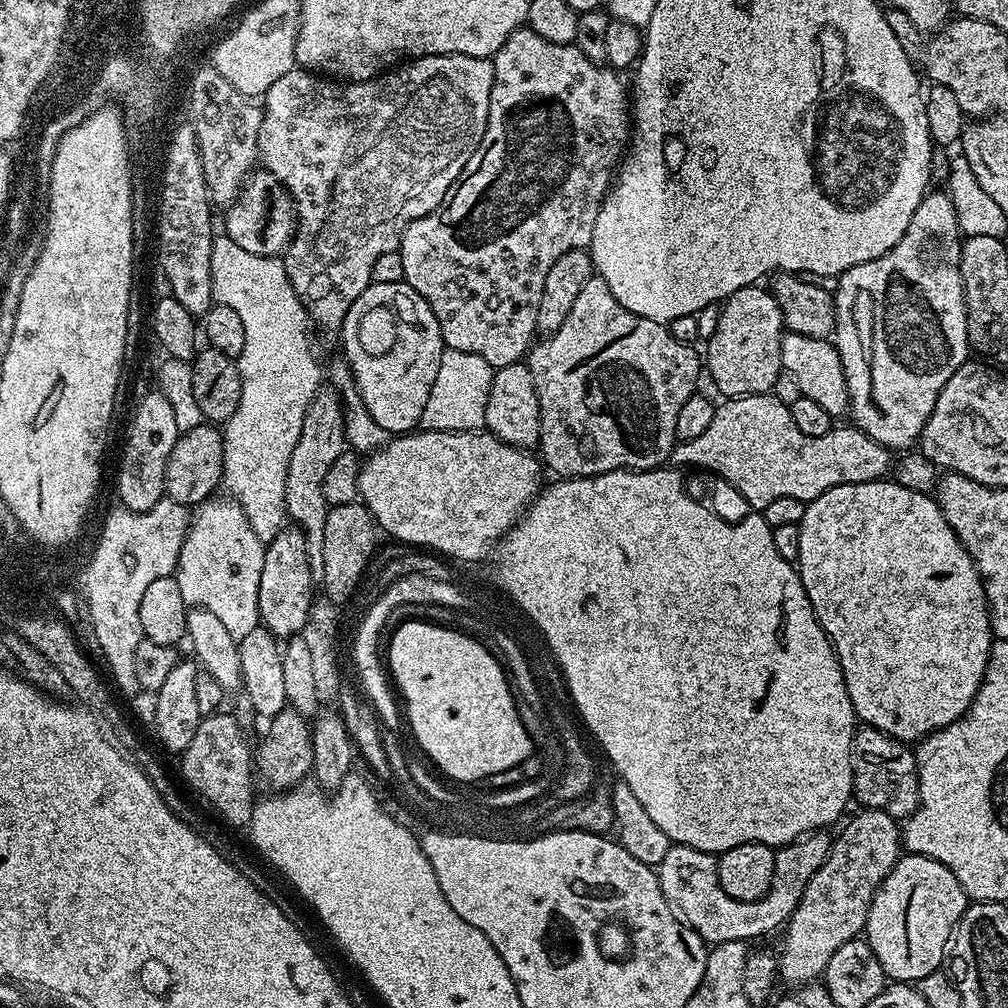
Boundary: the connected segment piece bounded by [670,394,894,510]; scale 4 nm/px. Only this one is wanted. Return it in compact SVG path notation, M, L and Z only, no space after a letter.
M776 395L737 396L717 403L709 428L698 434L698 438L679 441L672 449L670 460L680 470L703 470L726 478L726 482L730 482L734 490L740 491L742 498L746 498L754 510L770 506L774 498L798 498L807 502L834 486L883 480L889 475L894 464L893 453L874 442L874 438L870 438L870 434L862 429L847 427L833 426L826 434L810 438L810 434L802 434L802 430L798 430L791 407L783 404Z

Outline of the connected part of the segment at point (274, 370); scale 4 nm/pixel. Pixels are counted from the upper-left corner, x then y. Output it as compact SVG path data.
M220 234L212 241L210 270L213 301L230 306L230 310L236 311L238 318L242 318L242 327L246 330L246 346L242 346L242 354L238 357L242 394L238 410L234 410L234 414L222 428L222 484L224 488L228 487L227 495L242 506L254 534L258 534L260 540L267 542L275 538L279 532L283 532L286 527L286 470L290 466L290 454L294 454L298 434L302 434L306 410L316 393L321 391L320 379L323 378L324 372L312 353L311 342L308 341L308 311L302 306L298 294L294 294L294 286L290 286L290 278L284 269L283 259L250 254L250 250L242 250L238 242L234 242L226 234Z

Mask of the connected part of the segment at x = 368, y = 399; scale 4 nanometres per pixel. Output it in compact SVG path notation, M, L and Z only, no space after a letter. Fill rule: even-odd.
M403 280L371 283L366 290L362 290L362 294L358 294L354 306L350 306L344 319L342 335L344 356L356 379L354 387L370 418L374 418L374 422L378 422L378 426L382 426L382 430L389 434L407 434L413 431L420 423L422 410L426 410L426 398L430 398L434 378L438 378L442 354L446 351L438 318L434 318L434 310L430 310L422 294L415 292Z

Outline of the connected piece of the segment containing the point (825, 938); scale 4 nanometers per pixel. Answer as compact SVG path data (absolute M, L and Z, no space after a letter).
M864 808L841 830L826 862L806 882L806 890L783 929L784 949L778 952L778 976L783 983L803 986L823 977L834 950L863 933L872 896L901 855L901 825L897 817L882 810Z

